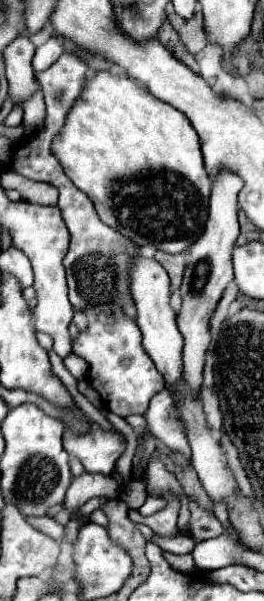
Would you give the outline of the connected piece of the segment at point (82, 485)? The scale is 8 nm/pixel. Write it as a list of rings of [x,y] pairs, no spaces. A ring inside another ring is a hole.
[[[85,472],[83,476],[75,478],[67,490],[63,508],[71,512],[71,520],[79,524],[87,524],[89,516],[81,514],[81,506],[95,498],[95,496],[105,496],[105,498],[117,498],[117,480],[111,476],[101,476],[101,474],[89,474]]]

